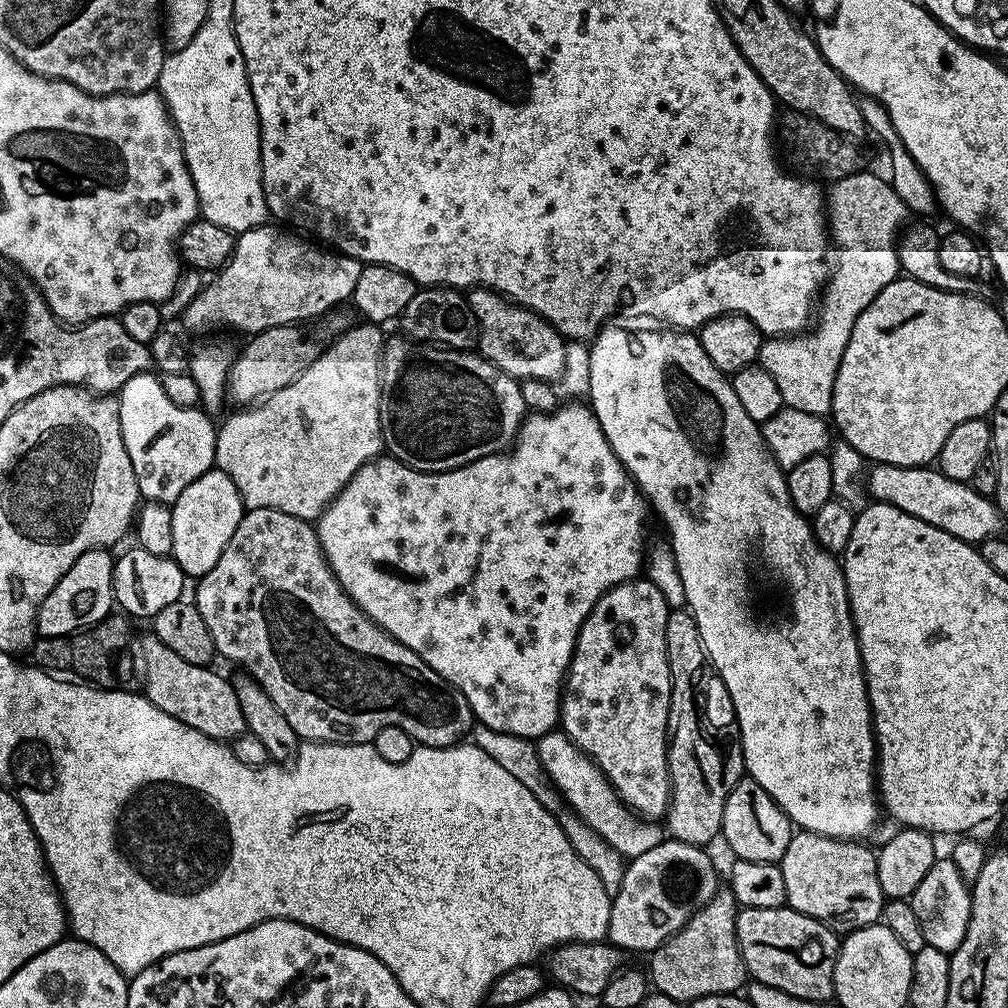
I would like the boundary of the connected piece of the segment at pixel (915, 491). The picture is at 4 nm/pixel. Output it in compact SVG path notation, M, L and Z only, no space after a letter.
M876 464L873 469L873 472L870 473L869 471L866 476L866 491L868 496L871 497L873 501L894 506L898 510L902 510L903 512L905 512L906 514L910 514L914 518L922 518L922 522L930 522L930 526L938 526L938 530L946 530L946 534L954 534L954 538L958 538L959 540L967 540L969 542L983 542L999 537L1001 535L1000 523L1002 523L1002 517L1000 515L1000 509L996 507L995 503L993 503L993 501L989 499L989 497L978 494L972 488L971 483L962 480L951 480L950 478L946 478L941 472L939 472L935 467L932 466L903 468L902 466L894 466L893 464Z

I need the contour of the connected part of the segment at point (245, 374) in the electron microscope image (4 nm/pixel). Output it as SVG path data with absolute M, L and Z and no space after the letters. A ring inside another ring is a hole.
M299 323L274 326L255 333L252 340L232 362L232 369L228 375L228 400L236 406L252 406L264 399L265 396L282 390L282 386L290 386L302 370L309 368L322 351L319 344L312 336L307 336Z

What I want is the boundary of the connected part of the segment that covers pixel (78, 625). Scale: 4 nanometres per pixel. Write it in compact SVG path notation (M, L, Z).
M91 548L46 594L42 606L36 615L36 631L40 636L68 636L71 632L79 632L81 628L91 628L102 621L113 611L112 569L114 556L107 548Z

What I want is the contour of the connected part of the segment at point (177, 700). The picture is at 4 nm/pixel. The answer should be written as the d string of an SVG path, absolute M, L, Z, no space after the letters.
M148 634L148 637L145 635L142 643L144 645L144 686L142 692L150 702L154 702L154 706L158 706L158 710L166 710L166 714L178 718L178 722L206 734L212 740L231 742L236 737L244 735L246 729L242 706L238 704L238 694L234 694L231 679L223 680L218 673L211 672L213 670L211 667L203 664L191 664L186 662L186 658L178 658L178 654L174 654L174 650L170 650L170 646L162 643L155 634Z

